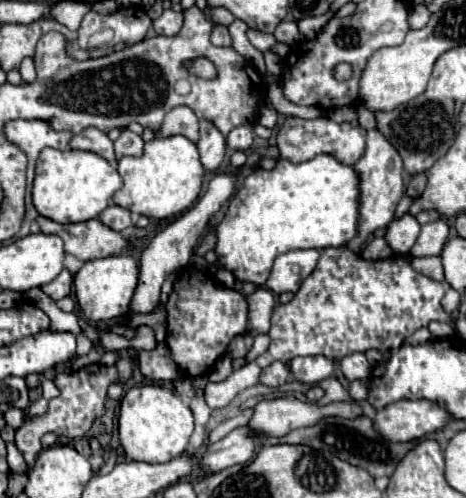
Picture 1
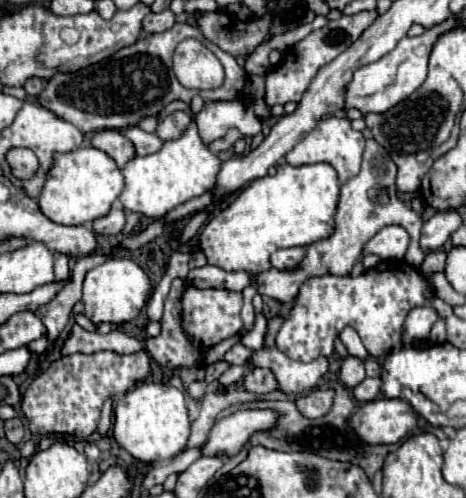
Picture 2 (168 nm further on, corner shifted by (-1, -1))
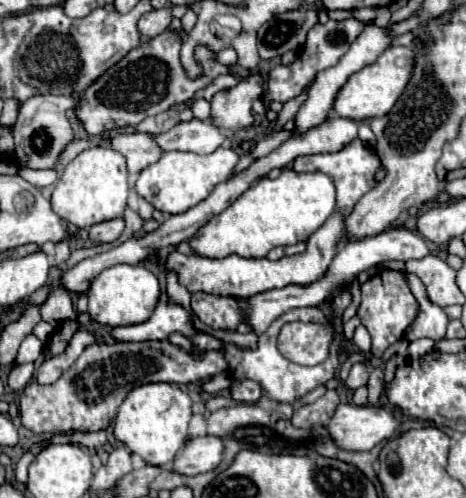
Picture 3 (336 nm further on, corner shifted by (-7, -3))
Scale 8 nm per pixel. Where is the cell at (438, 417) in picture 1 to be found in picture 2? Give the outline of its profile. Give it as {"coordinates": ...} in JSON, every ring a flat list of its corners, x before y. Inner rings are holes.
{"coordinates":[[378,398,362,404,348,424,366,444,396,444,416,428,416,420,418,416,404,400]]}

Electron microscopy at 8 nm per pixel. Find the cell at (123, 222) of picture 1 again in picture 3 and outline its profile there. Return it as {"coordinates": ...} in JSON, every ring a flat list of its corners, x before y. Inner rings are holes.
{"coordinates":[[114,218,114,220,106,220,100,224,94,224,90,228,90,238,98,244,102,242,114,242,120,234,124,232,124,220,122,218]]}

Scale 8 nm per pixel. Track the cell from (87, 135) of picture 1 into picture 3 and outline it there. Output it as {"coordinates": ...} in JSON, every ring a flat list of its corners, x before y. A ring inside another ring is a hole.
{"coordinates":[[142,132,118,134,112,138,110,148,118,150,126,158,130,174,138,174,140,170,154,164,162,156,160,148,152,140,152,134,142,134]]}

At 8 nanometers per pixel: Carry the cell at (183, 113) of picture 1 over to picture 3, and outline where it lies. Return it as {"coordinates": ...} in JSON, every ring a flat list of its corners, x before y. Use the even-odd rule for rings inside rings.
{"coordinates":[[166,110,164,114,156,114,156,118,146,118,144,122,140,122,140,126,136,126,138,132,146,132,146,134,164,134,168,132,170,128,174,128,176,124,180,122,188,122,192,120,192,110,182,110,182,112,176,112,176,110]]}

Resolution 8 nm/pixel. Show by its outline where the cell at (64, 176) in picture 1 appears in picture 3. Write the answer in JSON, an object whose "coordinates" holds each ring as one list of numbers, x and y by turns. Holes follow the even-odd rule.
{"coordinates":[[88,148,78,154,60,174,52,192,52,210,72,226,90,228,98,222,120,218,126,208,128,198,128,170,126,160,120,152,112,148]]}

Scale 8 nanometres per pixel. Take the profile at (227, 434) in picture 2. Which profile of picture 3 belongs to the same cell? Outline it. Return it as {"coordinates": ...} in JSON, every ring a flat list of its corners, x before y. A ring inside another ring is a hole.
{"coordinates":[[200,436,186,442,180,456,172,462,172,470,178,474,194,476,214,470,222,462,224,442,218,436]]}

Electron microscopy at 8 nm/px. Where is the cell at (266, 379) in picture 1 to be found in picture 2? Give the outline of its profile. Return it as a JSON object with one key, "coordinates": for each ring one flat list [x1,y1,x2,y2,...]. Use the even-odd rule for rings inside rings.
{"coordinates":[[248,368,244,374,244,382,242,382,246,392,252,394,266,394,278,388,278,382,274,378,274,374,266,368]]}

